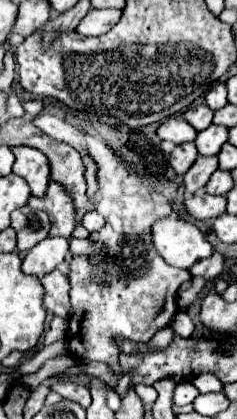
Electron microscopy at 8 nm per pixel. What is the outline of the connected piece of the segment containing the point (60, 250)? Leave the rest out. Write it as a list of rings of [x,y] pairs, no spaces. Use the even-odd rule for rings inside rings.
[[[46,237],[26,253],[22,271],[36,277],[44,277],[46,273],[54,271],[56,265],[62,263],[66,255],[68,255],[68,239]]]

